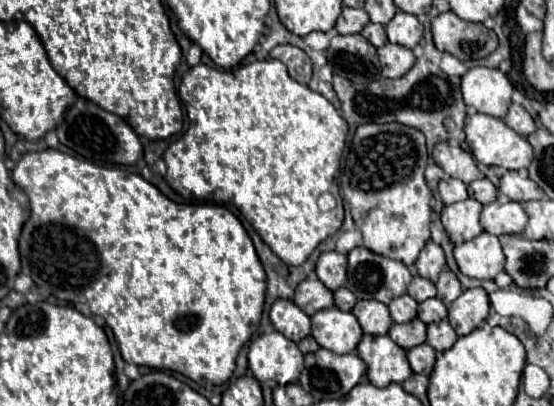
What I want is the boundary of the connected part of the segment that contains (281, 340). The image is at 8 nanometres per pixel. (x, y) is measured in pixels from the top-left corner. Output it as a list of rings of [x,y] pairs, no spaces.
[[[281,332],[261,334],[249,344],[249,370],[259,382],[275,380],[285,386],[299,380],[303,354],[297,344]]]

